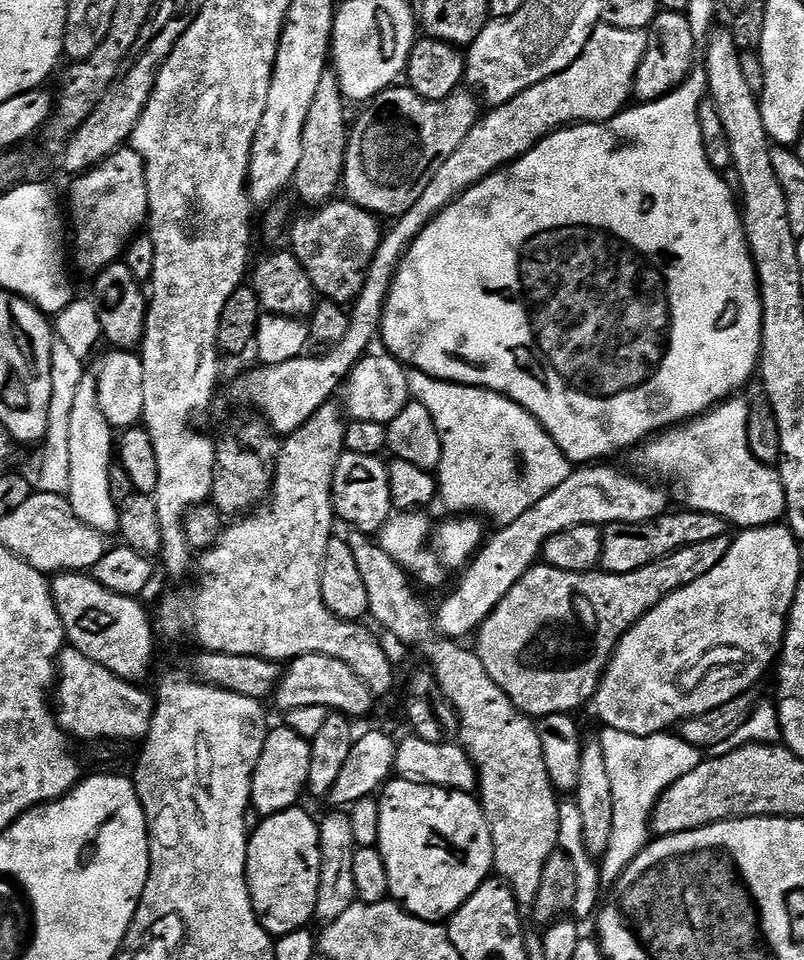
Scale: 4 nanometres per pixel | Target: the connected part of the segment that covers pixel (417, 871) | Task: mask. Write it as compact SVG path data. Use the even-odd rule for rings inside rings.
M392 778L383 785L380 802L380 856L386 866L391 899L420 920L447 921L469 900L494 872L492 831L479 799L467 792L454 792L433 784Z

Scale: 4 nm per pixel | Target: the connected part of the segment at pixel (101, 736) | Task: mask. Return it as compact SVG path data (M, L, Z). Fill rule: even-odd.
M65 647L64 651L60 653L60 659L58 661L58 683L54 688L54 715L57 724L64 729L65 733L67 733L69 737L75 738L75 736L77 736L80 740L100 740L96 742L108 742L104 740L137 740L137 742L140 742L147 737L148 727L152 725L153 711L153 697L151 695L147 696L147 694L140 689L140 686L137 686L133 681L124 680L121 676L115 676L113 672L106 670L106 666L98 666L98 662L86 658L74 647Z

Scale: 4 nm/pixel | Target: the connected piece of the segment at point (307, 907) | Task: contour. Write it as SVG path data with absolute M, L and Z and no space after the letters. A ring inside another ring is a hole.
M303 806L287 808L263 817L248 838L246 874L256 917L263 928L279 938L313 923L322 870L320 825Z

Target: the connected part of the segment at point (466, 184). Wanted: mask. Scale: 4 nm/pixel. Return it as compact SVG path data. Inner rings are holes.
M601 23L592 29L582 54L569 68L522 90L510 102L495 105L481 115L476 125L462 138L462 144L438 166L434 177L427 183L418 202L395 219L395 224L383 235L385 247L392 246L395 259L403 259L409 245L417 234L452 201L480 181L500 171L544 139L565 126L585 122L613 120L625 111L634 90L636 70L648 48L650 36L647 31L622 30Z

